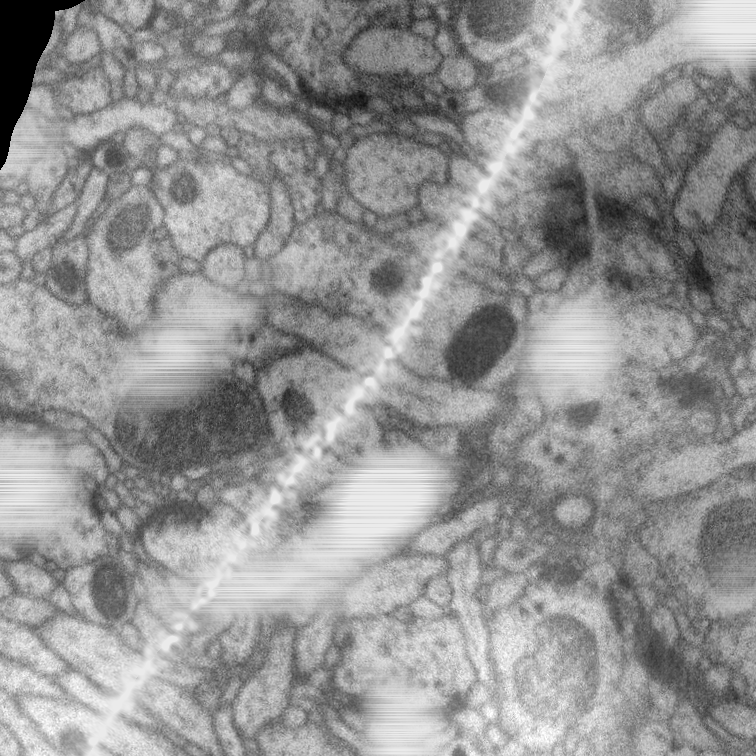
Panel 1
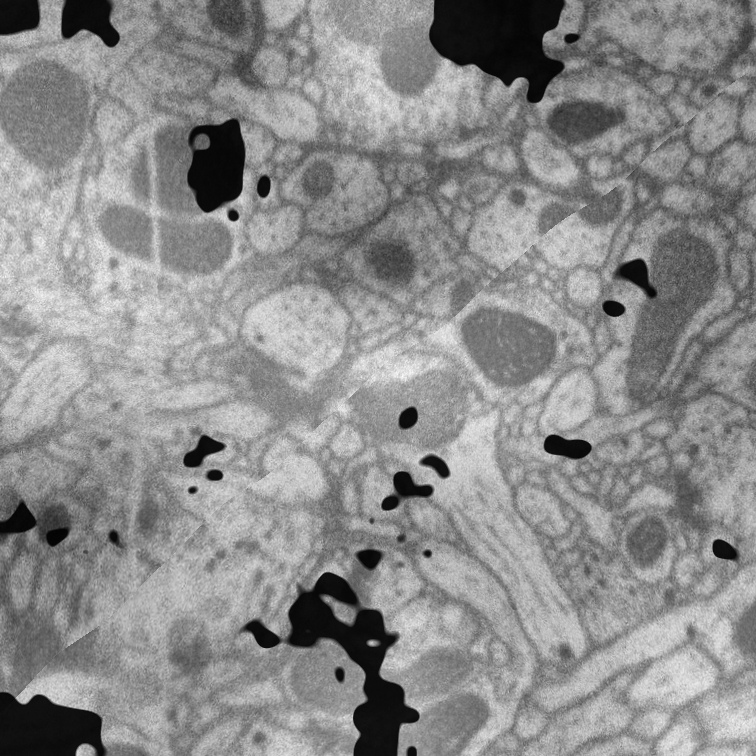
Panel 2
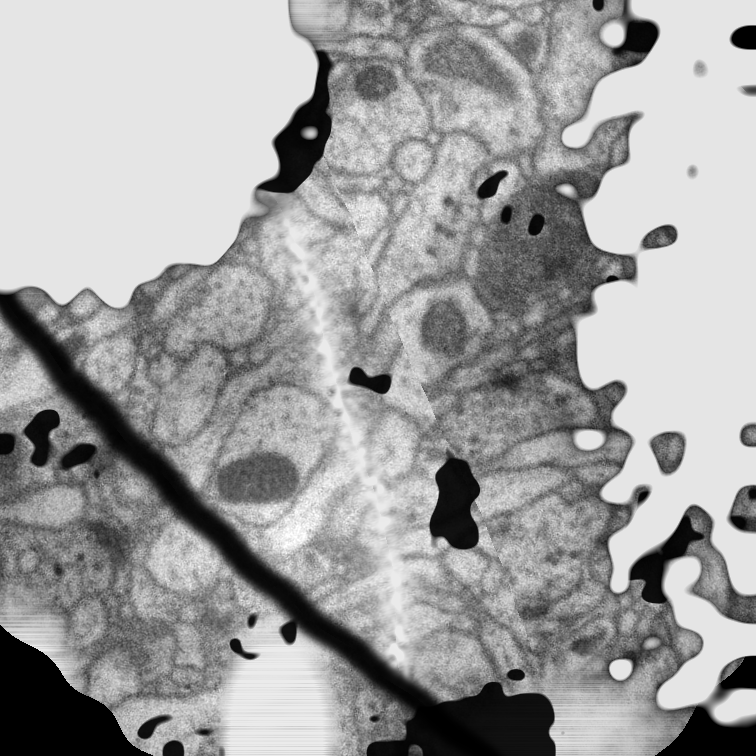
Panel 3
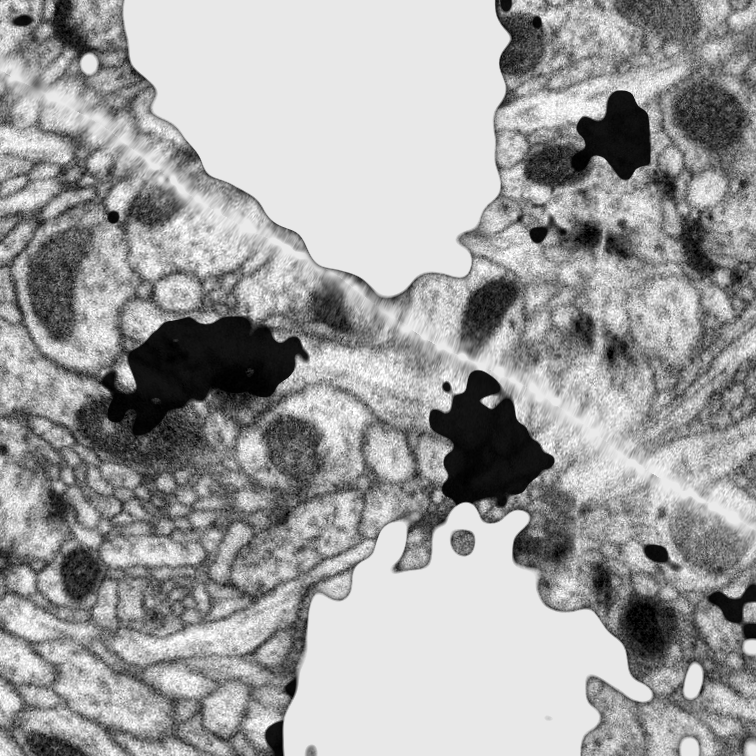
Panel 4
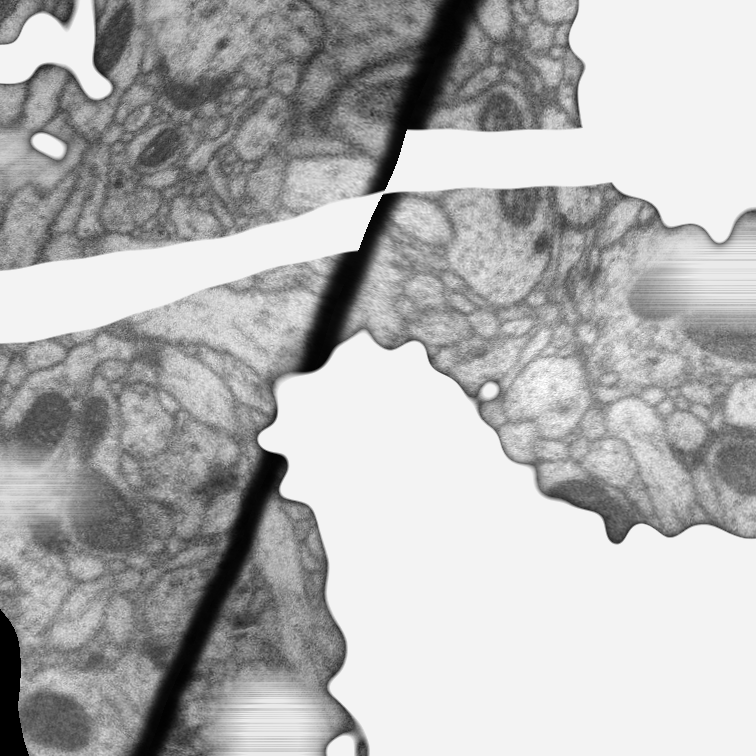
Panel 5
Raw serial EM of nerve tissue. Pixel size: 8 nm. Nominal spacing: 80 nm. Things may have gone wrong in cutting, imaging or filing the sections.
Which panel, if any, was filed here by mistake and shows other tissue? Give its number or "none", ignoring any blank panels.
none

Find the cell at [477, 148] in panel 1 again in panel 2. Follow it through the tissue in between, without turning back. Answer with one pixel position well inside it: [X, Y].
[255, 144]

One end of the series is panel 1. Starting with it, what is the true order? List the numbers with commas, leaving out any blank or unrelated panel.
1, 3, 4, 5, 2

